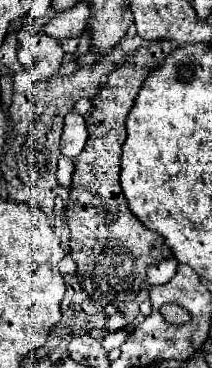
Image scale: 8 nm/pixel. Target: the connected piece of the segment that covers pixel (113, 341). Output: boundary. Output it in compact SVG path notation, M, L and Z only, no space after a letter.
M121 328L121 330L117 330L117 332L109 332L109 334L105 334L105 338L103 338L103 346L105 346L107 350L119 348L119 346L127 340L127 336L129 336L129 332L127 332L125 328Z

